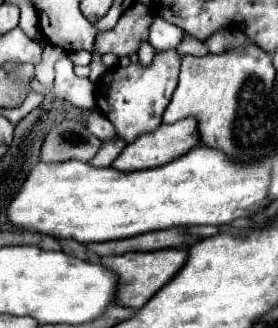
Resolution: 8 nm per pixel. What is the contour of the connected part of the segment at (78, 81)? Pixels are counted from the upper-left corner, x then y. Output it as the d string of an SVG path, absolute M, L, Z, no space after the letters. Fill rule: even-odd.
M62 56L55 64L56 76L50 94L82 110L94 108L94 84L88 78L78 78L72 70L72 60Z

